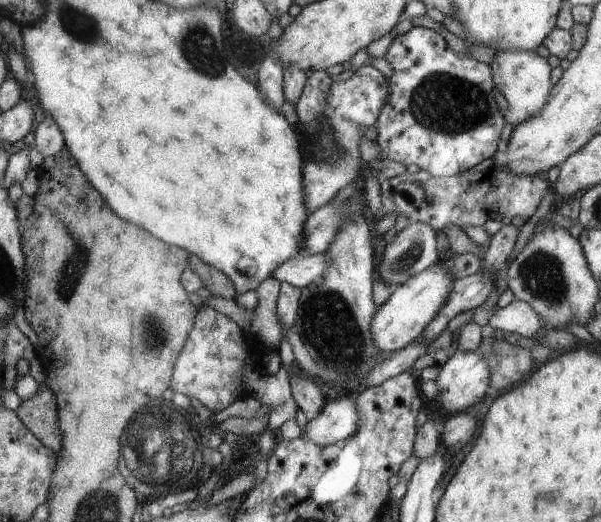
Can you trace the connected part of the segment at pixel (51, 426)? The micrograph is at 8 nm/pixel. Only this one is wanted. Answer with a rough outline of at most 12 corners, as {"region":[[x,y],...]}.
{"region":[[41,383],[17,413],[59,457],[61,431],[56,394]]}

